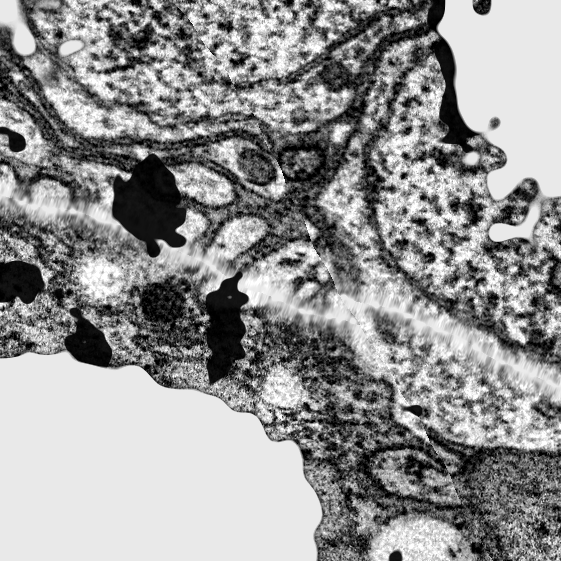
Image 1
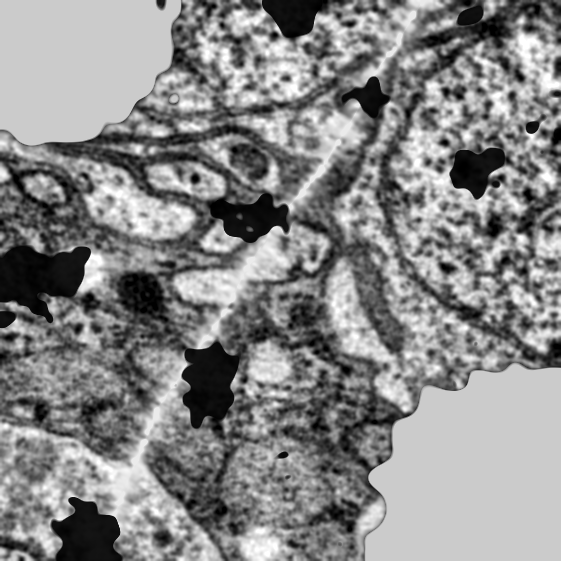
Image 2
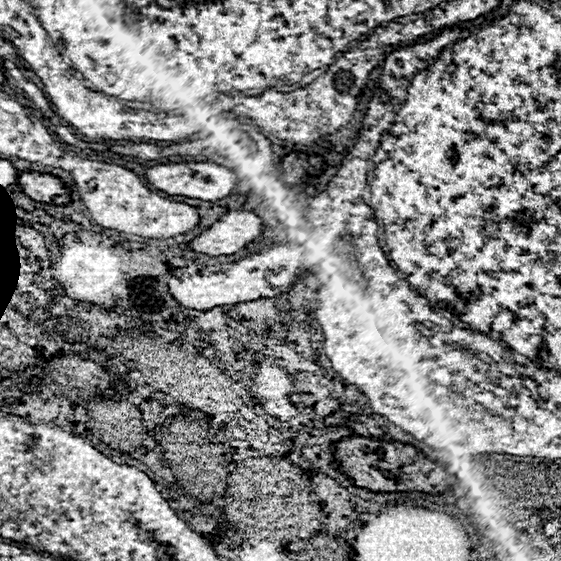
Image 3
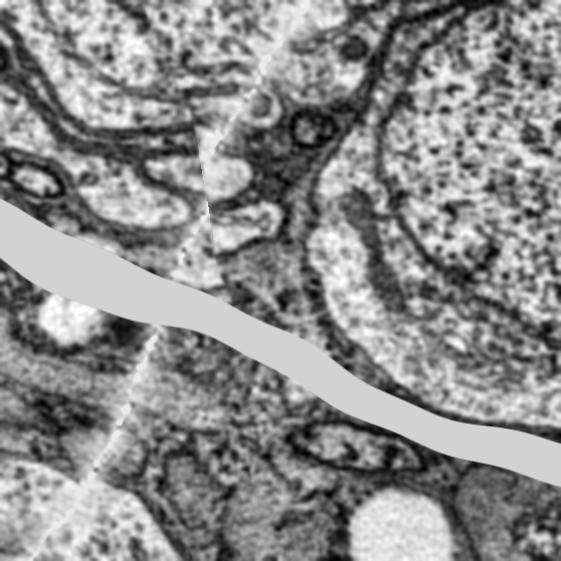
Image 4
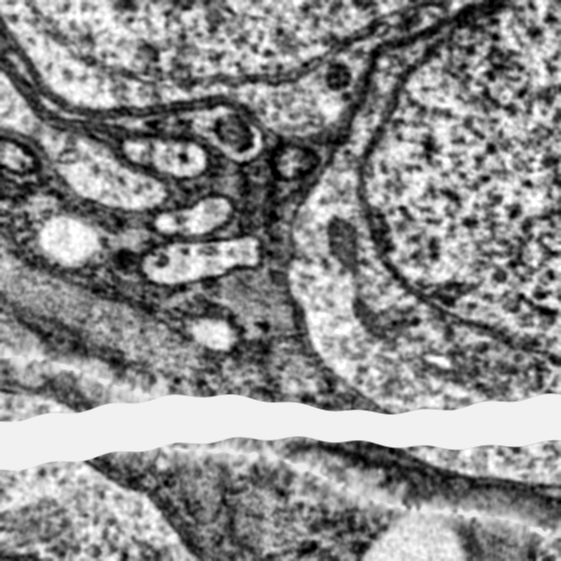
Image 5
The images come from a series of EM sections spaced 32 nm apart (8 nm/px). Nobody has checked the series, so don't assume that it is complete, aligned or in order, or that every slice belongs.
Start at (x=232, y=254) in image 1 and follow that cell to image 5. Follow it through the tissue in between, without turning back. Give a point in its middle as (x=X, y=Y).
(x=211, y=214)

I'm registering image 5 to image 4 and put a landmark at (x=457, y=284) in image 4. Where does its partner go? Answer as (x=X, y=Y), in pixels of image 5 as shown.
(x=440, y=310)

